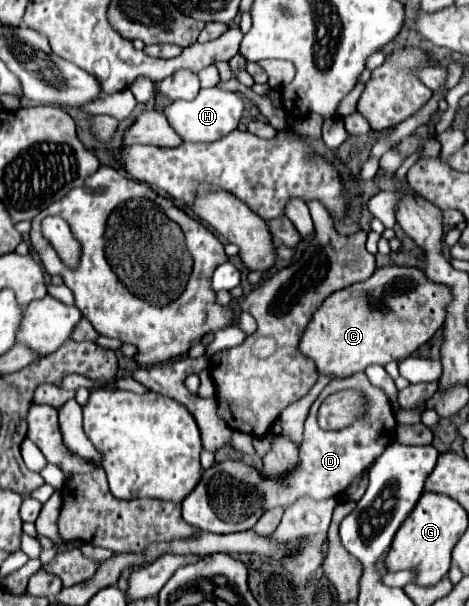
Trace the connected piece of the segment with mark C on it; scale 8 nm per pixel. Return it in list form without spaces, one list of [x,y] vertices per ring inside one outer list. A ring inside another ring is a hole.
[[[397,265],[381,267],[367,281],[353,283],[329,295],[321,303],[299,341],[299,351],[315,363],[319,375],[331,375],[335,379],[351,377],[359,371],[365,371],[373,363],[387,365],[389,361],[401,361],[411,357],[437,333],[445,321],[445,303],[449,303],[449,287],[429,283],[421,269]]]

